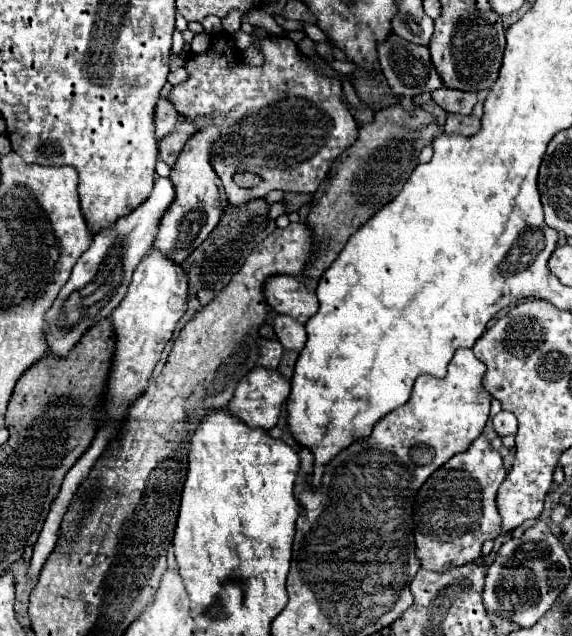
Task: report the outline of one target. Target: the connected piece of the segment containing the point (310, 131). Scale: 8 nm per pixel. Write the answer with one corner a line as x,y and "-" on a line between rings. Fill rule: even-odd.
221,32
213,38
211,50
207,54
191,56
185,62
189,78
183,84
173,86
169,100
179,108
181,116
195,116
199,120
199,128
207,124
221,124
223,136
215,142
213,154
213,168
219,174
227,198
233,206
243,206
253,198
265,198
271,190
283,192
315,192
319,184
325,180
327,172
335,158
345,152
357,140
357,122
351,116
345,98
343,98
343,84
337,78
329,78
319,72
295,46
291,38
283,36
267,36
259,44
265,64
259,67
246,65
237,60
237,48
233,44
231,34
-
293,150
303,150
297,156
291,156
-
235,172
253,172
261,176
261,184
251,190
239,188
233,184

